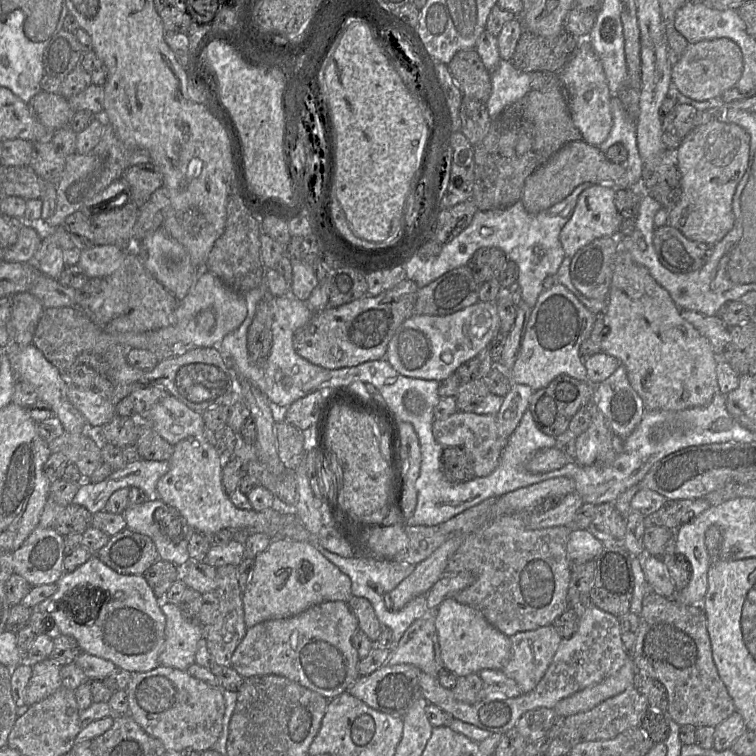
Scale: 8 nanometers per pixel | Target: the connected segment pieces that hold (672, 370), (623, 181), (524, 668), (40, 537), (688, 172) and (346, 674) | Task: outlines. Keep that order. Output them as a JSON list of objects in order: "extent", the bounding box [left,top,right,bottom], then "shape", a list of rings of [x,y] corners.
[{"extent":[601,248,719,412],"shape":[[[620,248],[607,296],[604,325],[601,351],[616,357],[626,368],[628,380],[641,397],[646,410],[678,412],[705,406],[719,392],[716,374],[719,357],[714,353],[708,339],[681,316],[680,308],[647,268],[635,263],[628,254],[622,254]]]},{"extent":[520,140,631,214],"shape":[[[576,140],[565,144],[526,179],[520,201],[527,212],[537,214],[561,202],[584,182],[607,184],[615,189],[631,186],[629,175],[622,164],[610,162],[598,146]]]},{"extent":[501,624,562,694],"shape":[[[552,624],[535,630],[518,632],[509,638],[511,655],[501,671],[517,683],[522,694],[526,694],[533,690],[544,676],[562,638]]]},{"extent":[12,526,64,587],"shape":[[[37,526],[12,556],[14,573],[22,576],[32,587],[56,583],[64,573],[64,537],[52,527]]]},{"extent":[668,119,750,245],"shape":[[[714,119],[694,127],[675,151],[676,164],[681,173],[681,196],[676,206],[668,211],[668,224],[693,241],[714,245],[722,240],[735,223],[732,201],[748,168],[749,155],[750,136],[739,125]]]},{"extent":[231,601,360,700],"shape":[[[327,601],[317,605],[314,605],[304,612],[285,619],[276,619],[276,620],[268,620],[261,622],[251,628],[248,628],[243,640],[236,647],[232,658],[231,658],[231,667],[244,679],[252,676],[260,676],[260,675],[277,675],[285,677],[291,681],[294,681],[301,686],[312,690],[321,696],[325,697],[328,700],[331,700],[350,688],[350,686],[359,678],[357,666],[360,661],[357,651],[352,645],[352,637],[354,633],[359,629],[358,621],[352,611],[350,610],[348,604],[342,601]]]}]

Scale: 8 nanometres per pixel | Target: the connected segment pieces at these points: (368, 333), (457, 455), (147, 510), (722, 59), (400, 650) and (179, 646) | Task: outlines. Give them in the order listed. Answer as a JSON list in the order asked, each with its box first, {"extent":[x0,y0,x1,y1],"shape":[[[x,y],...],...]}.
[{"extent":[293,278,418,369],"shape":[[[406,278],[377,296],[365,295],[338,307],[313,312],[311,319],[294,333],[293,347],[302,358],[327,369],[383,359],[396,330],[414,314],[418,290],[416,283]]]},{"extent":[440,446,475,482],"shape":[[[443,446],[440,469],[450,482],[466,482],[475,477],[473,460],[459,446]]]},{"extent":[122,497,195,569],"shape":[[[157,497],[148,499],[140,505],[127,507],[122,515],[129,530],[146,535],[154,542],[159,559],[171,562],[181,569],[191,561],[188,543],[195,531],[175,508]]]},{"extent":[672,38,743,101],"shape":[[[718,38],[688,44],[680,59],[672,67],[672,85],[684,96],[695,101],[720,99],[722,94],[734,88],[742,75],[743,56],[739,46],[730,39]]]},{"extent":[385,610,439,678],"shape":[[[430,610],[405,631],[385,664],[414,665],[422,672],[437,678],[439,667],[435,661],[432,642],[435,632],[435,610]]]},{"extent":[159,600,205,670],"shape":[[[163,600],[160,607],[166,617],[166,626],[159,665],[187,670],[195,663],[197,644],[205,638],[205,628],[198,621],[186,619],[177,604]]]}]

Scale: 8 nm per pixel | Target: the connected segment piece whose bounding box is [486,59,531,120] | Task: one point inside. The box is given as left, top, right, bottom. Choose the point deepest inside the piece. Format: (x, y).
(509, 84)

